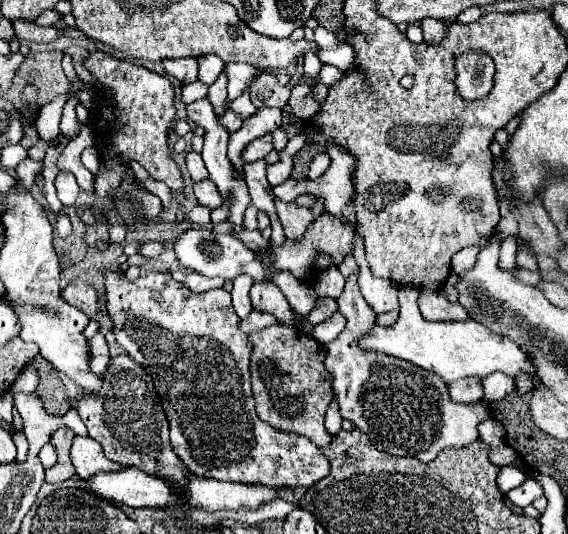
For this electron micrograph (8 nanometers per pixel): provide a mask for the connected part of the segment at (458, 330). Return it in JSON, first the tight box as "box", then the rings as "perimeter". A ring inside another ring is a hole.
{"box":[361,286,537,382],"perimeter":[[[400,286],[398,292],[401,292],[401,316],[397,324],[389,328],[375,326],[371,334],[361,338],[361,344],[365,350],[373,352],[385,352],[389,356],[401,358],[411,362],[413,366],[419,366],[427,372],[433,372],[441,376],[445,382],[453,382],[465,376],[472,376],[473,373],[479,376],[488,376],[494,372],[503,372],[511,376],[513,380],[521,374],[537,380],[537,370],[529,358],[513,340],[497,336],[491,332],[487,326],[475,322],[475,320],[465,320],[465,322],[429,322],[419,314],[417,308],[418,288],[414,286]]]}

